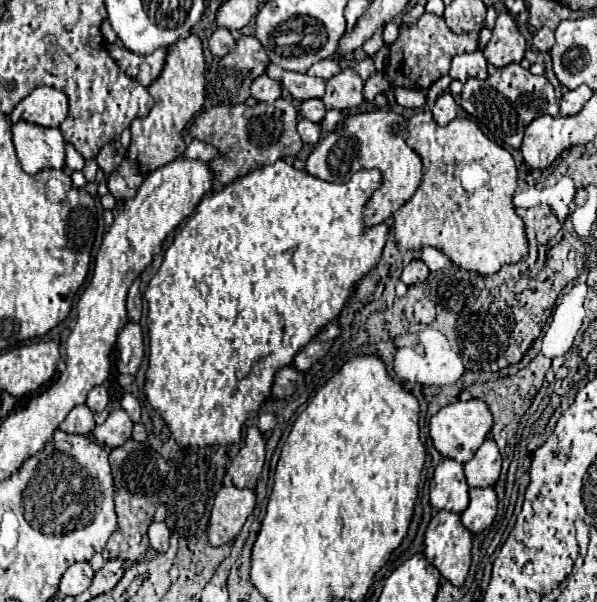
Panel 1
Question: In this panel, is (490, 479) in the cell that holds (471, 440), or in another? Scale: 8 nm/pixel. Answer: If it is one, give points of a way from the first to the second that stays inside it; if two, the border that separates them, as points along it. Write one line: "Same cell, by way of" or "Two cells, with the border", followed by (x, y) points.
Two cells, with the border (464, 465), (473, 458), (475, 452), (479, 450), (488, 437)

